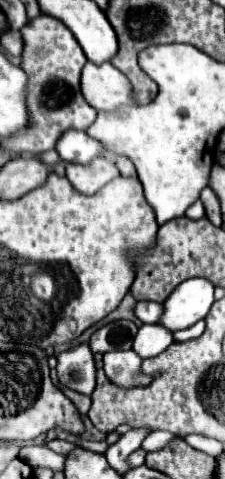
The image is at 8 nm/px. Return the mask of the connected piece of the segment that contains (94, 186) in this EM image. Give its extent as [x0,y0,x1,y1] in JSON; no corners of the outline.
[66,158,120,194]

